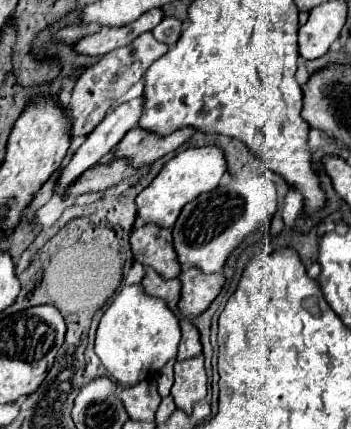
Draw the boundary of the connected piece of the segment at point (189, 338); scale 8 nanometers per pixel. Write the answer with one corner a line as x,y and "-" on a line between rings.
180,319
180,327
182,327
182,341
180,341
180,349
178,349
178,361
196,357
202,353
202,343
200,343
200,333
198,329
192,325
190,319

